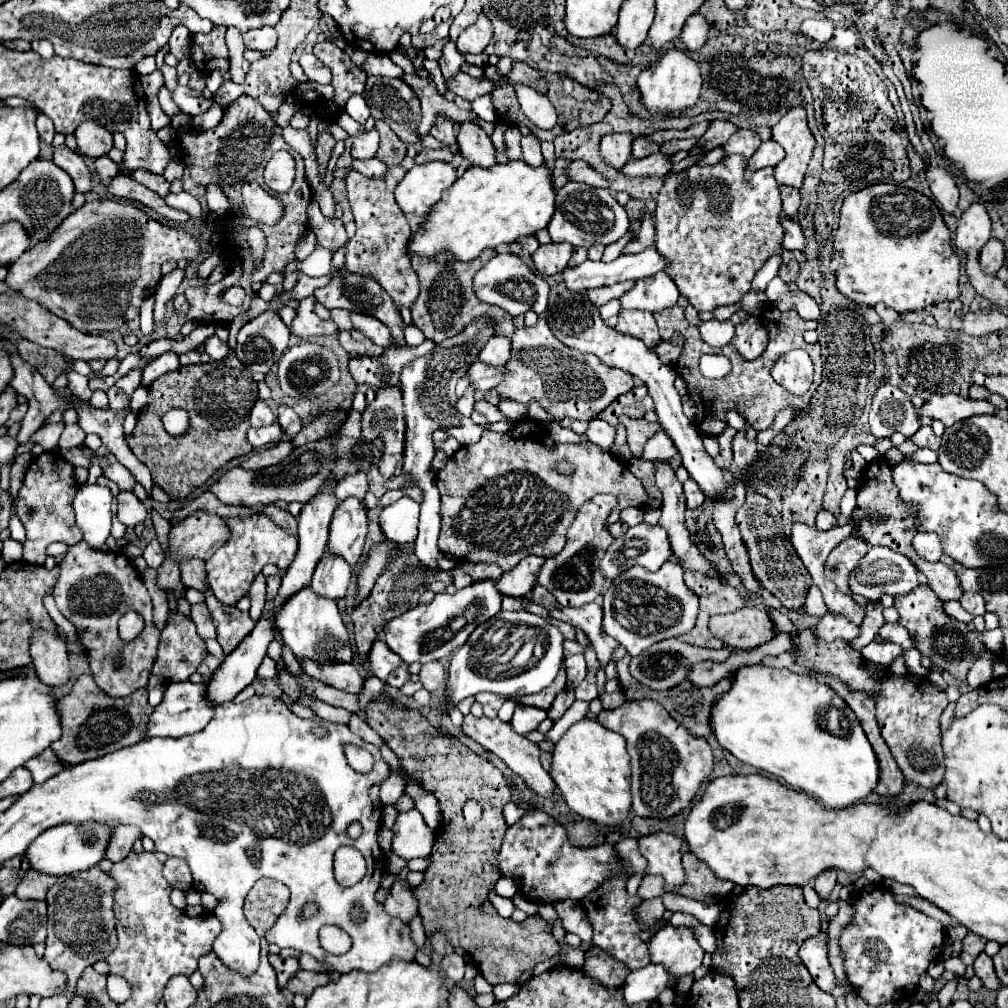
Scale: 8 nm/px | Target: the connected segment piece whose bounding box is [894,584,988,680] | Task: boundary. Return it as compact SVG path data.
M920 584L914 592L906 596L894 598L894 608L900 614L900 624L910 632L916 650L928 656L936 670L948 672L954 680L966 680L966 674L972 668L974 660L982 652L988 652L986 644L982 642L982 632L970 630L968 624L948 616L944 612L944 602L926 584Z

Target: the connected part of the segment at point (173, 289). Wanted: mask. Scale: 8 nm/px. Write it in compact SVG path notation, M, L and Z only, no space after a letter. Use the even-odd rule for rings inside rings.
M176 268L166 278L160 280L160 284L156 288L156 294L154 294L154 300L156 300L156 304L154 304L154 326L156 328L162 324L162 320L166 316L166 302L176 296L182 280L184 280L184 270L182 268Z

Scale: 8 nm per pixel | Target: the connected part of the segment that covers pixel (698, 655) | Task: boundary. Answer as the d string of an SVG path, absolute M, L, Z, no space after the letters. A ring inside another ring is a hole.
M662 640L658 644L654 644L654 648L648 648L646 652L642 652L642 656L632 658L630 662L630 674L642 684L648 686L652 690L668 690L680 682L684 682L688 678L688 672L692 668L692 664L696 662L726 662L730 658L732 650L730 648L720 648L720 650L710 650L710 648L698 648L680 640Z

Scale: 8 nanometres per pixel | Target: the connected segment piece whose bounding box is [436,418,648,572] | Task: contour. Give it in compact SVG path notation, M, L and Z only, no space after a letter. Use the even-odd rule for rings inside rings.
M530 418L520 420L514 428L530 428L530 432L516 436L510 430L504 434L484 432L476 444L462 446L454 456L450 456L448 464L436 474L436 484L442 498L442 530L438 538L438 548L442 552L454 554L462 562L496 564L506 572L512 570L524 556L534 554L550 558L562 552L562 548L566 546L566 532L574 522L580 506L600 492L614 494L618 498L618 506L610 514L610 524L620 518L620 512L626 506L640 508L642 504L648 504L648 492L642 482L614 454L604 452L588 440L580 444L554 444L548 430L544 430ZM558 462L570 462L574 466L574 472L570 476L560 474L556 470Z

